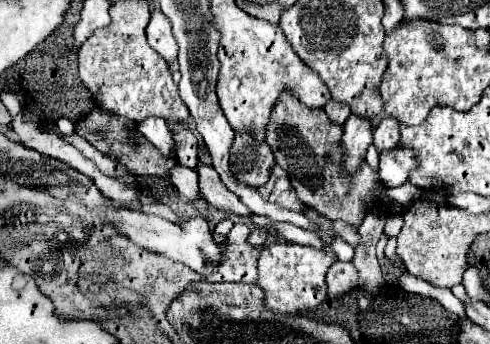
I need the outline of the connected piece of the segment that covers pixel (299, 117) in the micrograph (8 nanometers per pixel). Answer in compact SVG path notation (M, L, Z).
M285 89L281 97L277 99L267 131L265 131L265 143L275 151L275 163L283 167L291 179L291 185L307 207L313 207L327 219L343 219L345 223L359 225L365 217L365 191L373 191L373 187L379 187L377 173L365 163L361 167L361 175L357 175L357 183L353 183L353 191L349 191L349 199L345 199L345 179L341 179L341 147L337 147L341 139L341 127L329 123L323 109L309 109L305 107L291 89Z

